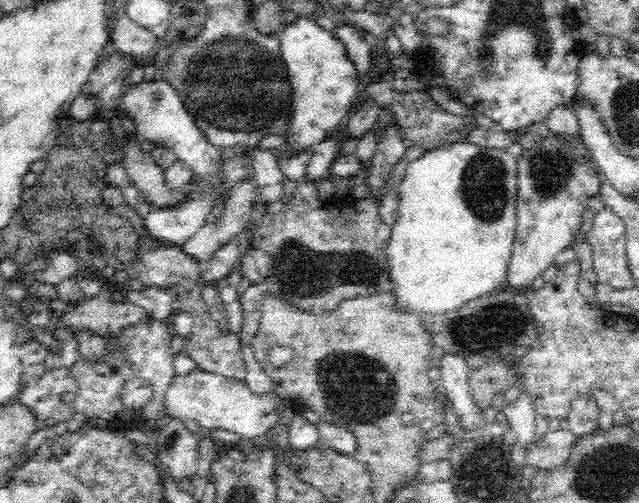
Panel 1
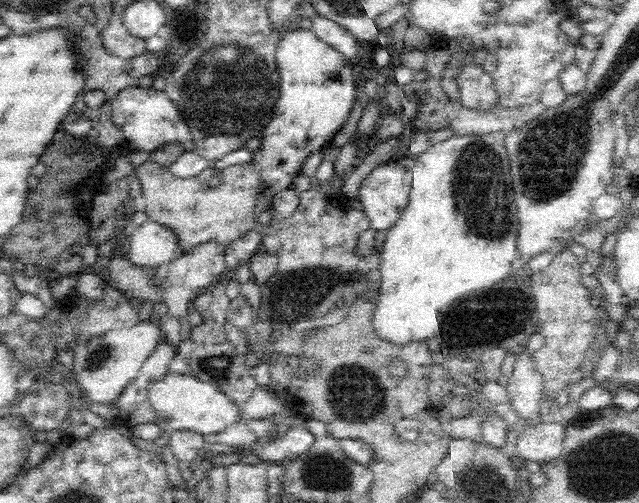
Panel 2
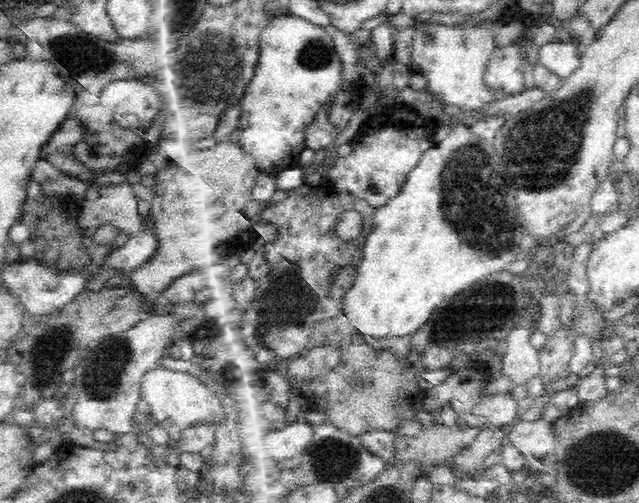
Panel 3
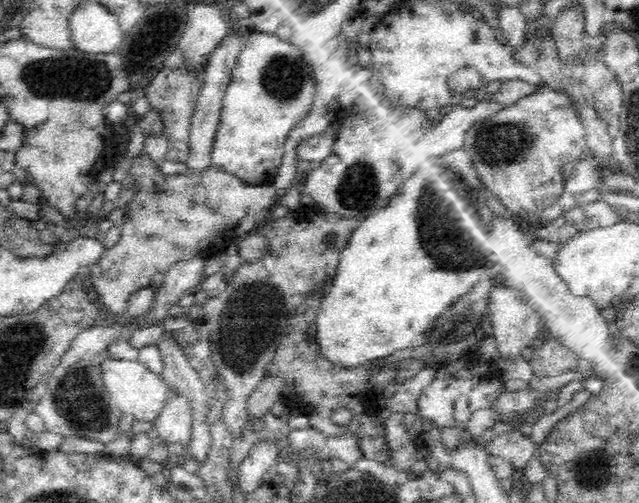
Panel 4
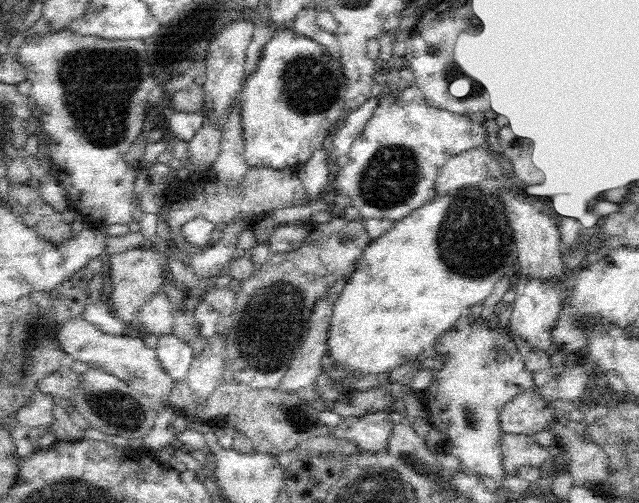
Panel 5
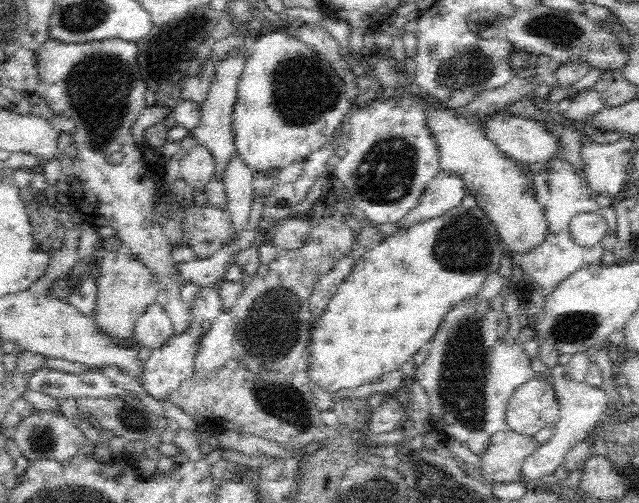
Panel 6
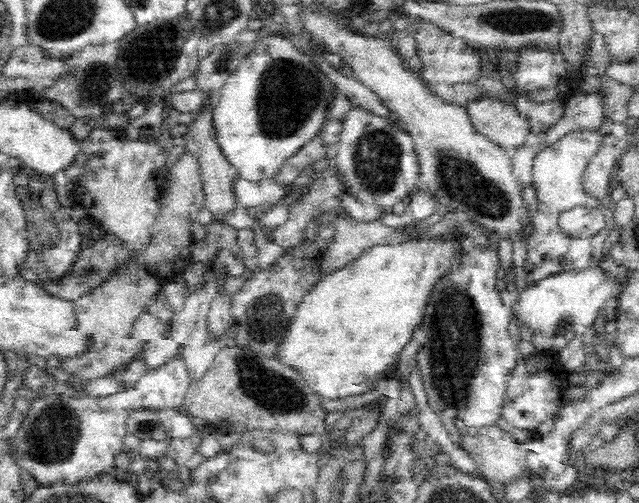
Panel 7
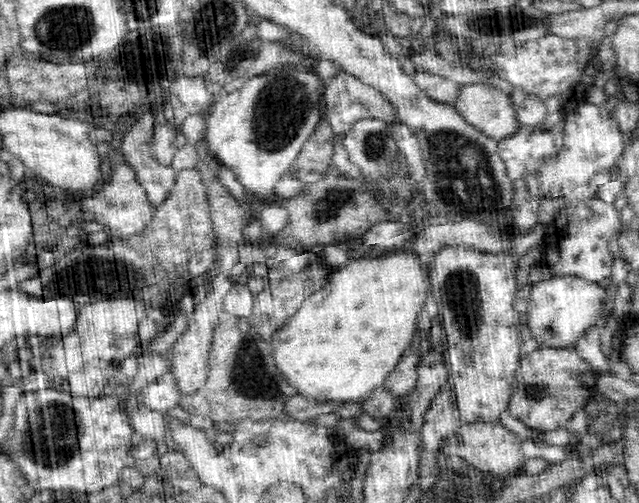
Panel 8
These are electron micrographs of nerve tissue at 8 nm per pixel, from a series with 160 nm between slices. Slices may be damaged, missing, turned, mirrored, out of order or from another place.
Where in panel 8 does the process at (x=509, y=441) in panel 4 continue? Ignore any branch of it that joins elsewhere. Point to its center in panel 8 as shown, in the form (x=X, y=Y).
(x=489, y=447)

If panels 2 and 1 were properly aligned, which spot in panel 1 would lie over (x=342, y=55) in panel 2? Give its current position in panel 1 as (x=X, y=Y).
(x=340, y=47)

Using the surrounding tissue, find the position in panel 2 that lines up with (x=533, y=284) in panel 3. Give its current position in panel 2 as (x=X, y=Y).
(x=540, y=288)

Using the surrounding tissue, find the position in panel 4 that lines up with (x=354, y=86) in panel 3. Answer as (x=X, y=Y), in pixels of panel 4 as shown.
(x=331, y=101)

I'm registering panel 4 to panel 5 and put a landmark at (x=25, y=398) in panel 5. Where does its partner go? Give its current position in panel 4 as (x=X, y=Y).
(x=5, y=415)

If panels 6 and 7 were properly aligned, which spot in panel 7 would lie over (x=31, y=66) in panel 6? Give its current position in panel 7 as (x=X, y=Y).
(x=23, y=64)

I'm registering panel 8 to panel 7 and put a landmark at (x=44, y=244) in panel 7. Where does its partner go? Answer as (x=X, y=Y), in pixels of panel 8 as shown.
(x=46, y=247)

